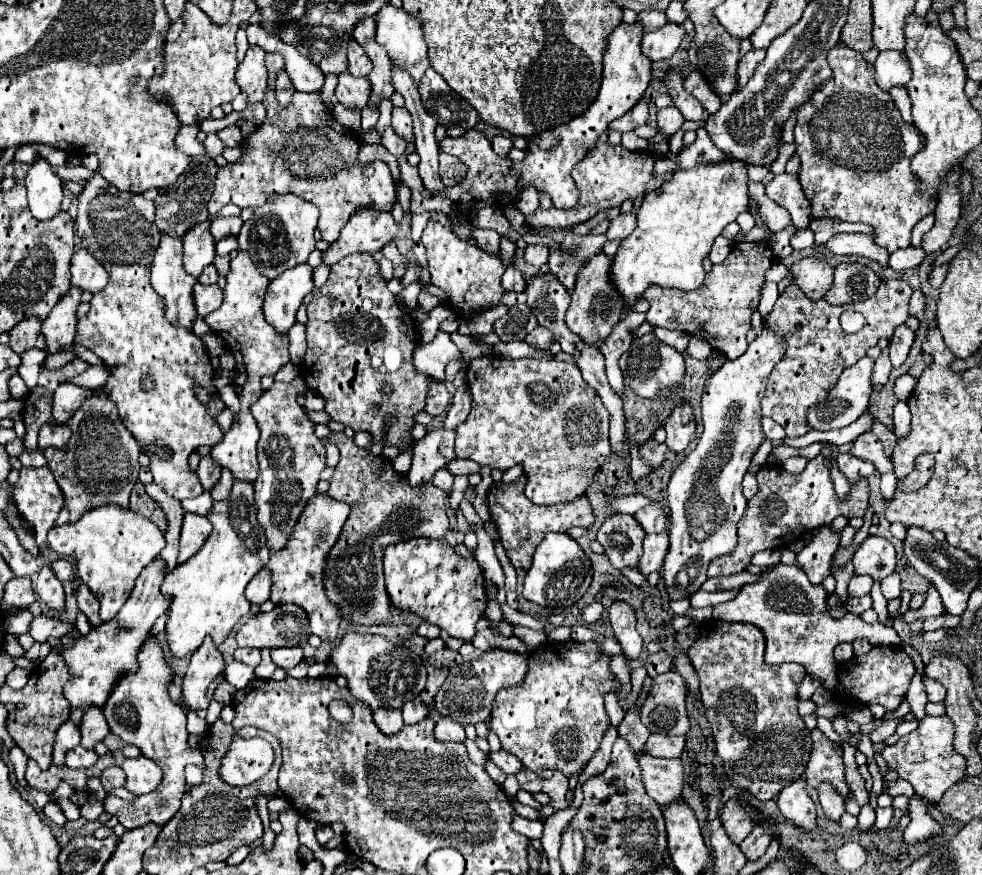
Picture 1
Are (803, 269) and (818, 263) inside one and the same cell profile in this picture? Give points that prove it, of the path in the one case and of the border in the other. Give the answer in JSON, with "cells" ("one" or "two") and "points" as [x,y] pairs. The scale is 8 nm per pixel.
{"cells":"one","points":[[810,267]]}

